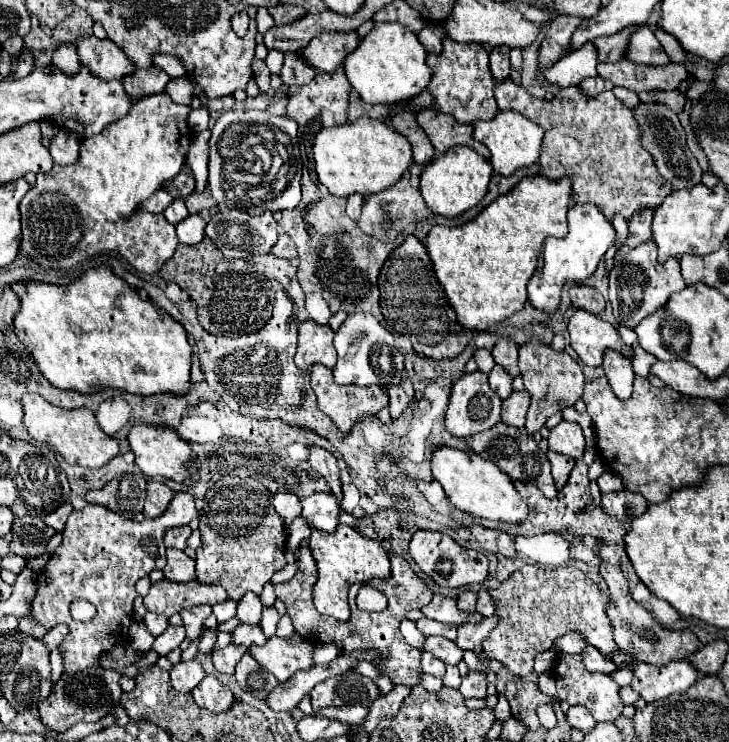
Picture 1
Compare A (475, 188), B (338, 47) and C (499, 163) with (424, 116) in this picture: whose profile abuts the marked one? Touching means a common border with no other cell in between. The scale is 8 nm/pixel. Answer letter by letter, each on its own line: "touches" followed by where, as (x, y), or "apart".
A: touches (467, 147)
B: apart
C: touches (481, 142)

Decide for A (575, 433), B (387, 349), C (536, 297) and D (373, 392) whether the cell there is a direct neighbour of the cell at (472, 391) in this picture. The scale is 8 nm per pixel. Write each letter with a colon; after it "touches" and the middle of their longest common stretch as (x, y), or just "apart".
A: apart
B: apart
C: apart
D: apart

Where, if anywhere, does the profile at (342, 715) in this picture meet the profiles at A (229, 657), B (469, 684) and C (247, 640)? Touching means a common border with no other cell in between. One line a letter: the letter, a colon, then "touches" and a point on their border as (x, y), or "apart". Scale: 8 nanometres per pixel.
A: apart
B: apart
C: apart

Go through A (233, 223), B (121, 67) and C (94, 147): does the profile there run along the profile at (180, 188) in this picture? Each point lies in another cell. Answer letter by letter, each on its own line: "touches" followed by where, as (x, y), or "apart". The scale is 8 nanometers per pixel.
A: apart
B: apart
C: touches (173, 178)

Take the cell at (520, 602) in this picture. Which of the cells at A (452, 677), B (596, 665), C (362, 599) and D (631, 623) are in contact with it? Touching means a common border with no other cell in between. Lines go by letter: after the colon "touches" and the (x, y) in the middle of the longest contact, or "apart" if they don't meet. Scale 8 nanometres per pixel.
A: apart
B: touches (596, 648)
C: apart
D: touches (612, 633)

